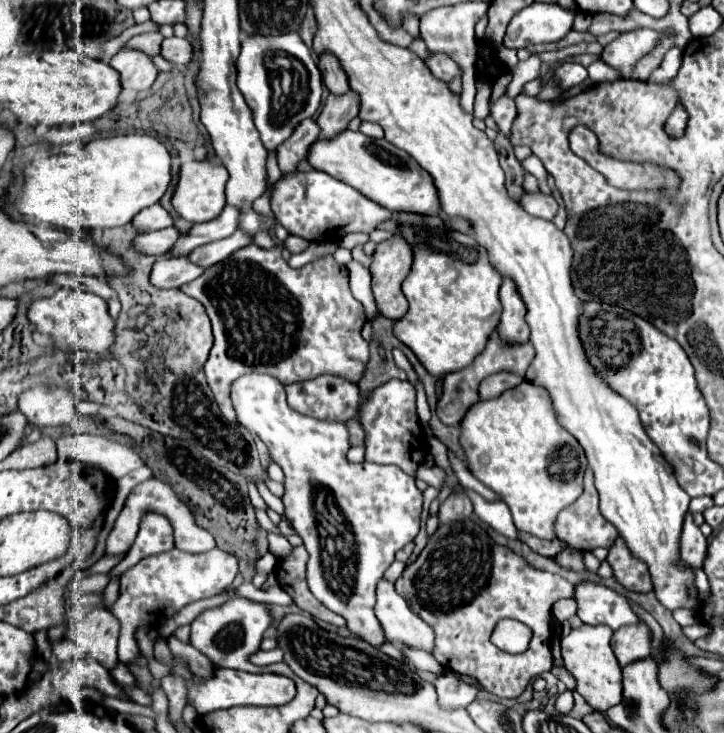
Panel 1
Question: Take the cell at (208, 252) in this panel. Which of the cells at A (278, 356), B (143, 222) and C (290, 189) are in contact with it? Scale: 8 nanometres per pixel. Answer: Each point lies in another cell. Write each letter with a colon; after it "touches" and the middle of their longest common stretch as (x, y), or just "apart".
A: touches (230, 255)
B: apart
C: apart

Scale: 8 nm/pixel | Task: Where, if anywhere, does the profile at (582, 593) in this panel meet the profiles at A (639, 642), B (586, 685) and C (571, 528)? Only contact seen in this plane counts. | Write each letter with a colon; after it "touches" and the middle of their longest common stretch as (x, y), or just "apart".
A: touches (626, 624)
B: touches (598, 624)
C: apart

